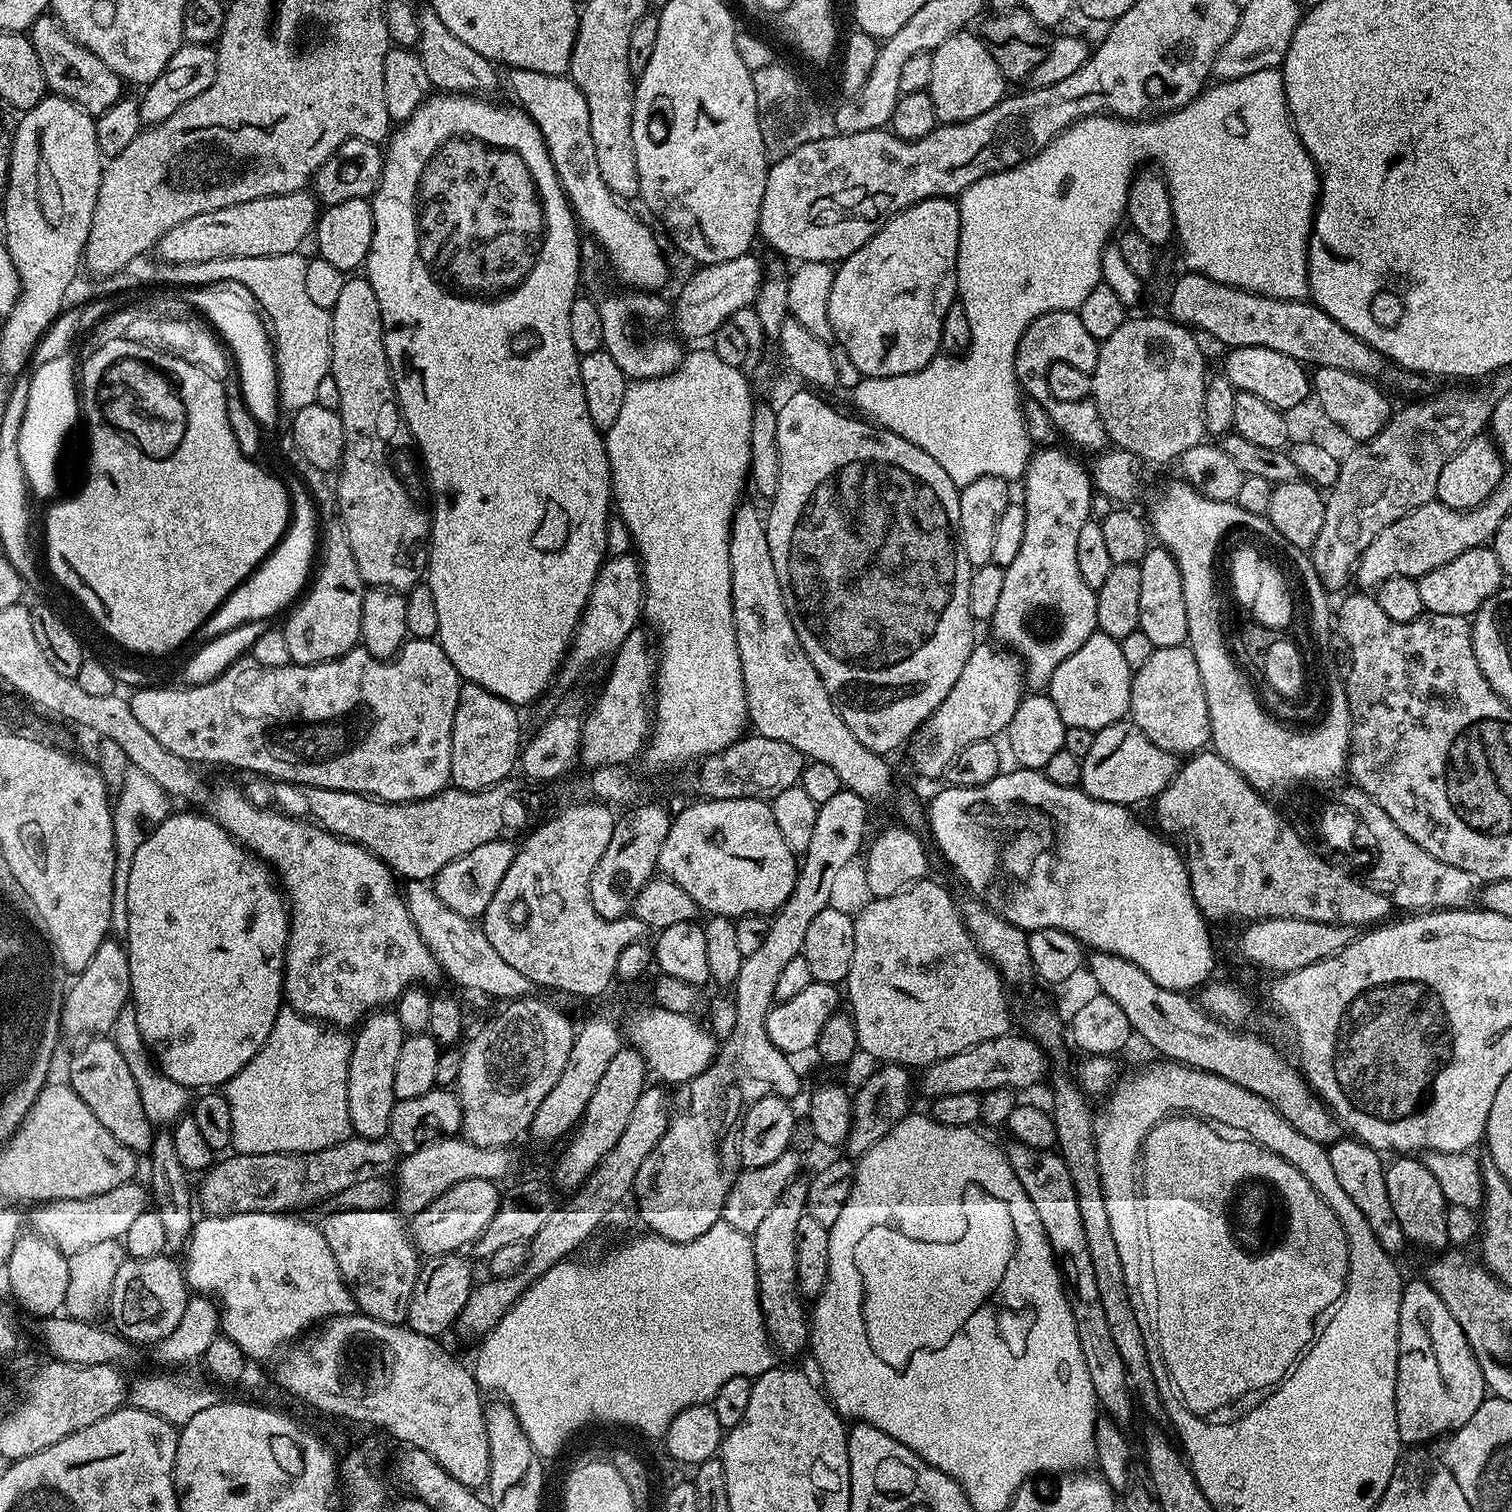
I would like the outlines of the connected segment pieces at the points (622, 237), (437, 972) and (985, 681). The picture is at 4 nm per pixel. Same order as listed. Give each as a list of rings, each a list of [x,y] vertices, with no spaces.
[[[521,68],[511,69],[507,74],[509,76],[508,80],[506,76],[506,84],[512,87],[512,92],[516,95],[515,103],[523,108],[528,113],[528,117],[538,126],[568,204],[583,231],[585,233],[588,231],[593,236],[589,237],[598,245],[611,275],[613,272],[626,287],[636,292],[655,293],[660,290],[660,287],[668,280],[668,264],[664,261],[664,252],[660,249],[655,234],[634,213],[627,212],[624,209],[627,207],[610,191],[606,182],[602,182],[602,174],[598,170],[598,161],[594,151],[594,138],[590,134],[590,109],[586,106],[586,98],[582,90],[578,90],[578,86],[567,75],[538,74],[538,70],[522,70]]]
[[[239,787],[215,789],[211,797],[210,815],[213,820],[217,820],[226,831],[231,834],[233,840],[244,845],[249,852],[259,856],[265,861],[274,873],[279,887],[286,893],[287,903],[290,905],[290,915],[288,917],[288,945],[284,955],[284,999],[287,1007],[294,1009],[298,1014],[308,1016],[312,1020],[319,1020],[325,1025],[341,1030],[352,1030],[359,1025],[360,1021],[373,1010],[383,1009],[385,1006],[395,1005],[400,996],[409,986],[432,986],[436,979],[442,976],[442,969],[431,953],[429,946],[423,941],[422,934],[419,933],[418,926],[415,925],[414,918],[411,917],[410,910],[405,904],[405,897],[402,895],[401,885],[397,877],[387,864],[383,864],[371,852],[367,852],[360,844],[355,844],[349,840],[342,840],[332,832],[313,824],[307,818],[299,816],[287,816],[284,812],[277,812],[275,808],[259,808],[254,806],[244,795]]]
[[[992,642],[977,643],[972,649],[966,666],[962,666],[962,674],[958,674],[958,682],[954,682],[946,698],[942,698],[938,710],[934,710],[915,741],[912,764],[922,775],[943,777],[948,764],[959,752],[966,750],[970,742],[991,740],[1007,729],[1025,695],[1026,681],[1023,667],[1004,652],[1007,651],[1003,647]]]

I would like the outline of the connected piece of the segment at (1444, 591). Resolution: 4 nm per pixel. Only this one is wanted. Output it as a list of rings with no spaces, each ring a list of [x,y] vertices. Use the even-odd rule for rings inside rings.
[[[1485,546],[1466,550],[1466,554],[1458,554],[1454,562],[1446,562],[1446,566],[1438,566],[1438,570],[1430,570],[1416,580],[1418,591],[1422,597],[1425,613],[1454,614],[1471,617],[1480,609],[1482,602],[1490,598],[1505,583],[1506,577],[1495,552]]]

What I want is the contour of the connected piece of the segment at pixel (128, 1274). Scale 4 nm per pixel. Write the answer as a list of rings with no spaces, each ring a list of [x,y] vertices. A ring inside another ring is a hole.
[[[165,1254],[158,1258],[126,1258],[122,1266],[118,1266],[118,1274],[114,1274],[110,1313],[115,1331],[125,1340],[140,1346],[155,1346],[178,1330],[178,1322],[182,1322],[190,1299],[190,1289],[183,1267],[170,1257]]]

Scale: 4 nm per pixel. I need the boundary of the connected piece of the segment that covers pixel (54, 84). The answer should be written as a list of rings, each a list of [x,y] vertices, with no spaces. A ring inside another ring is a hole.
[[[54,15],[39,16],[31,26],[30,39],[34,50],[38,50],[38,62],[42,62],[42,74],[46,74],[51,95],[74,102],[93,118],[106,114],[125,95],[125,81],[90,49],[69,36]]]

